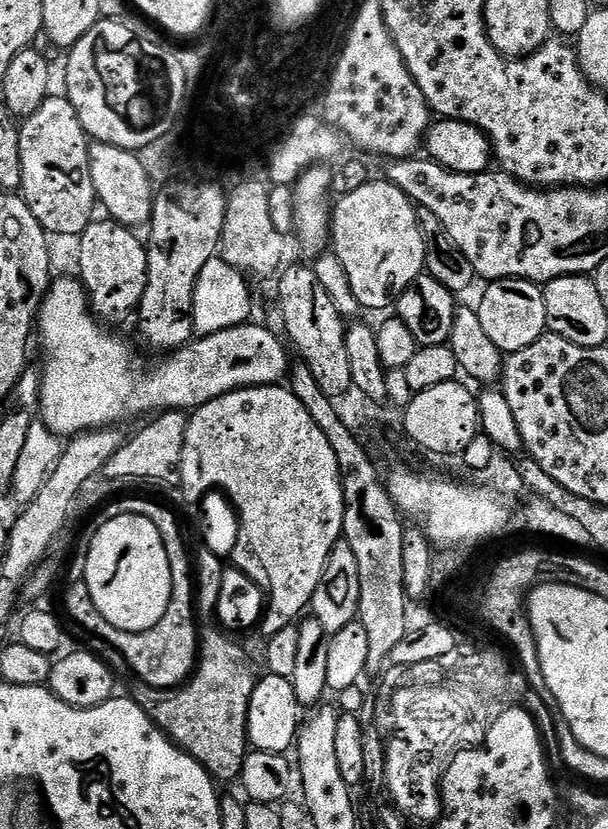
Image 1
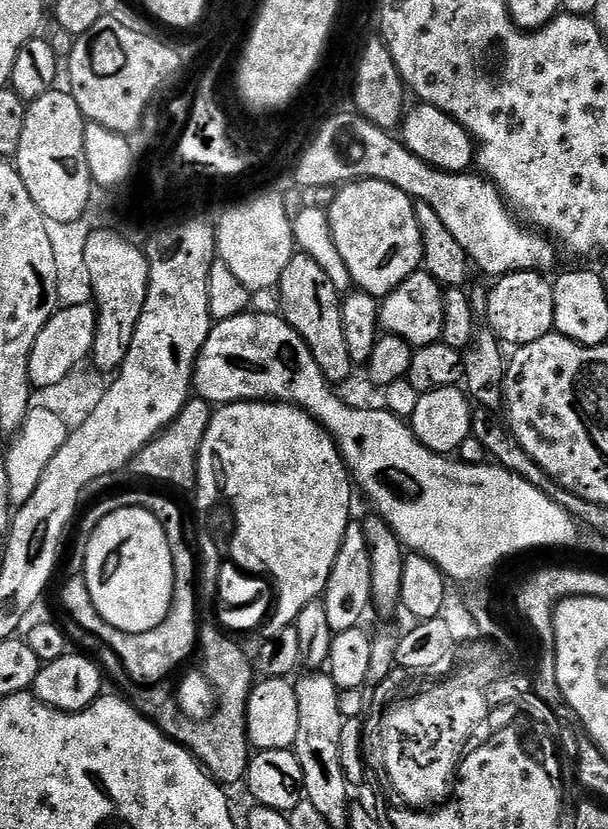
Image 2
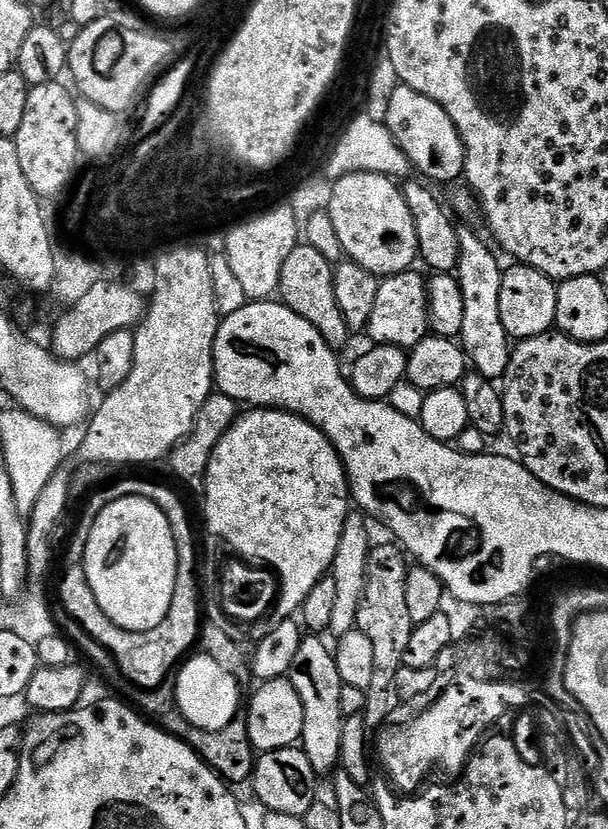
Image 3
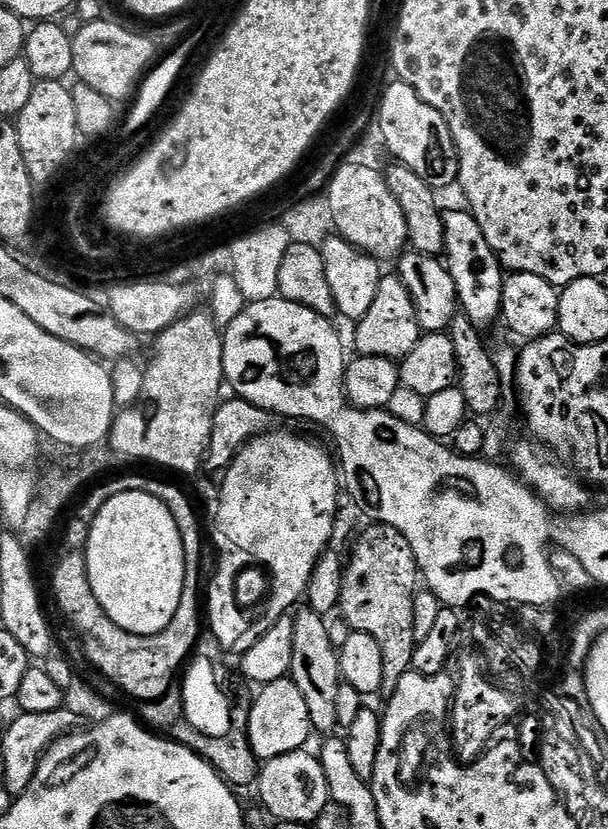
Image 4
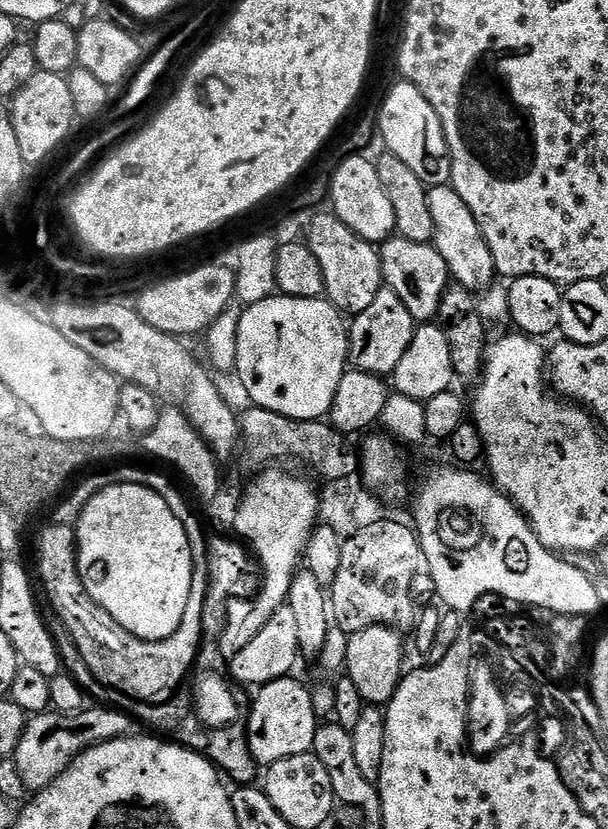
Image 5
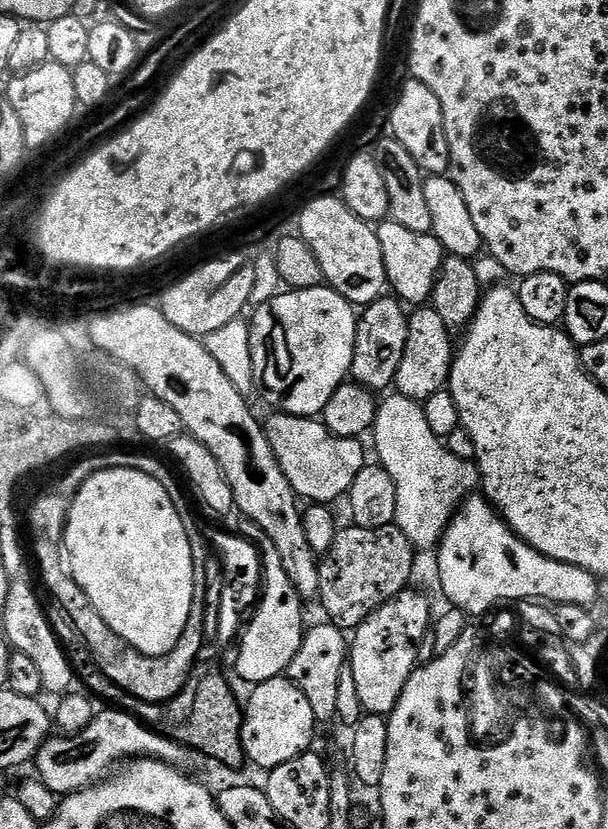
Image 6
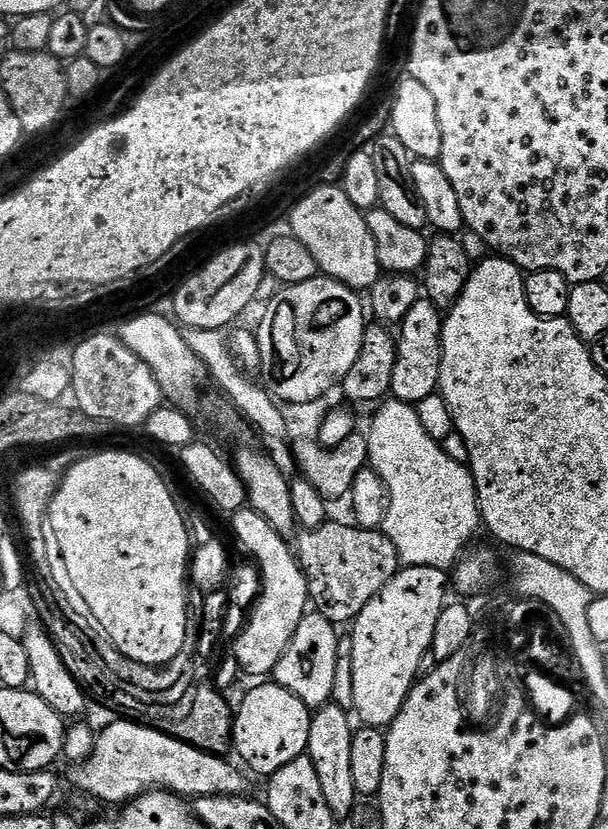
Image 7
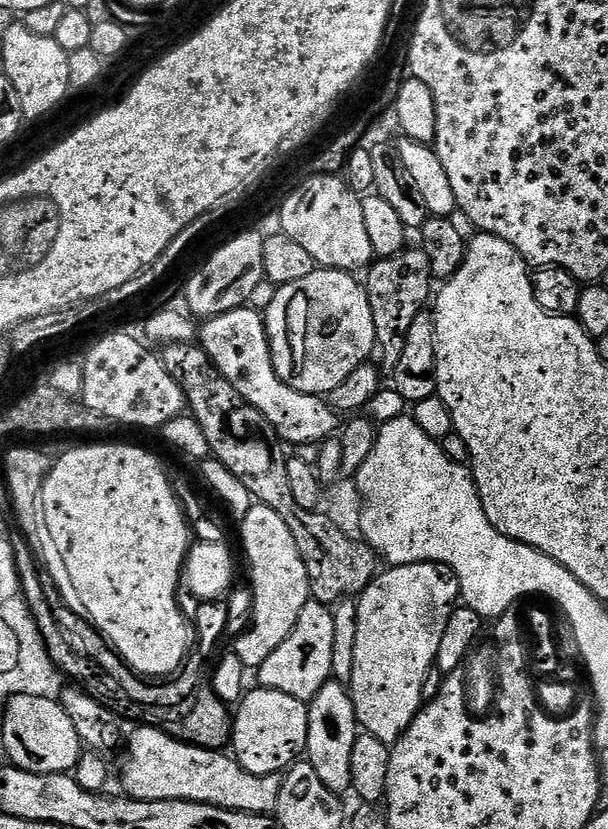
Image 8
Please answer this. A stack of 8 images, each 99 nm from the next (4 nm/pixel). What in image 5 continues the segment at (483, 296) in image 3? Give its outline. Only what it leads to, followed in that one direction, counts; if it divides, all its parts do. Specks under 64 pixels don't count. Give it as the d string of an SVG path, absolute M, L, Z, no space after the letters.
M450 186L429 188L428 201L430 215L434 218L434 238L438 254L446 258L449 277L455 283L466 287L475 294L484 292L497 279L494 266L494 254L490 254L490 246L486 246L486 238L482 238L482 230L478 230L478 222L474 222L474 214L470 214L470 206L458 198L458 194Z

